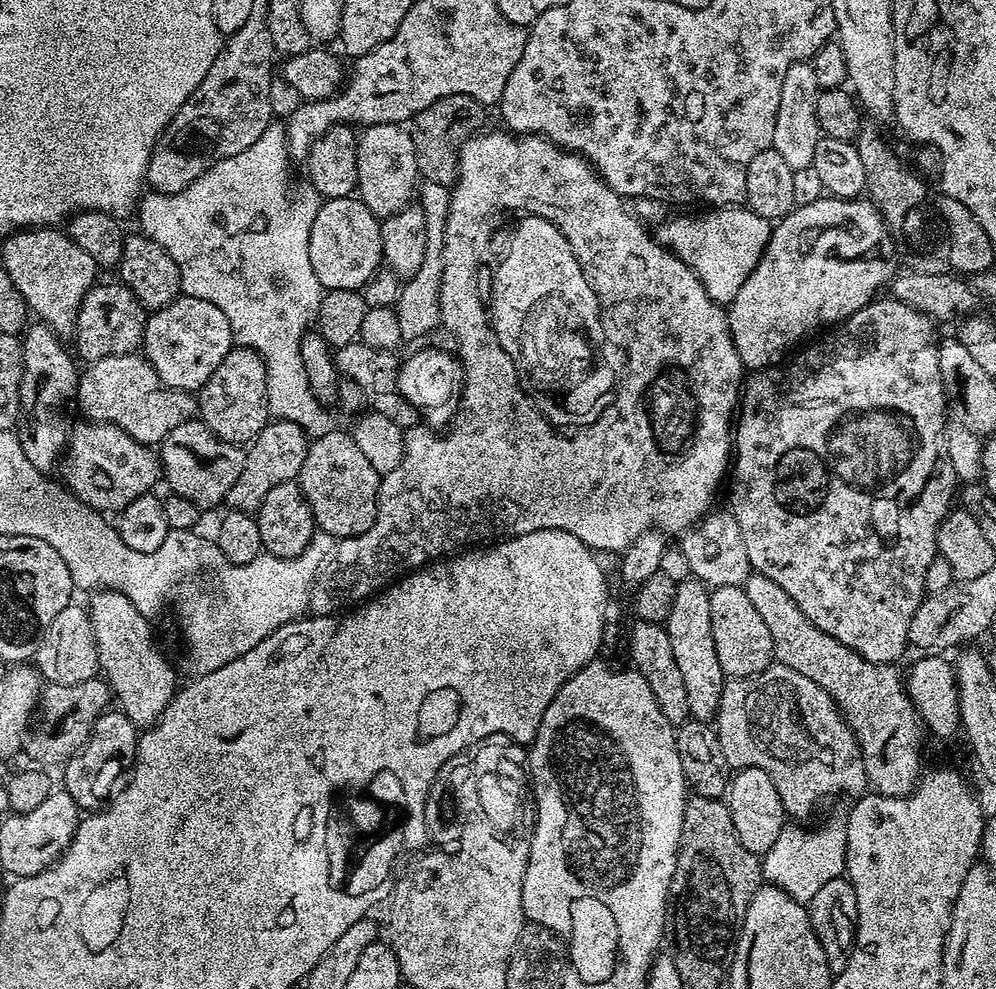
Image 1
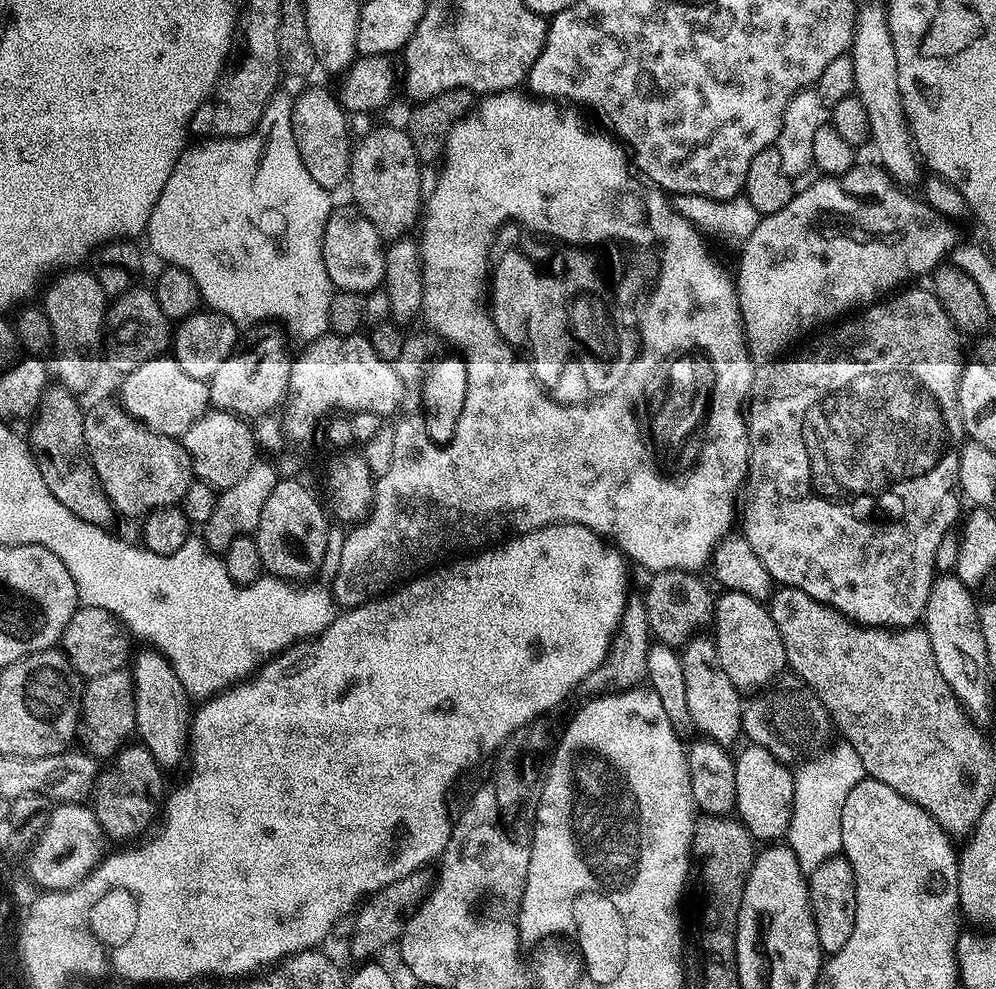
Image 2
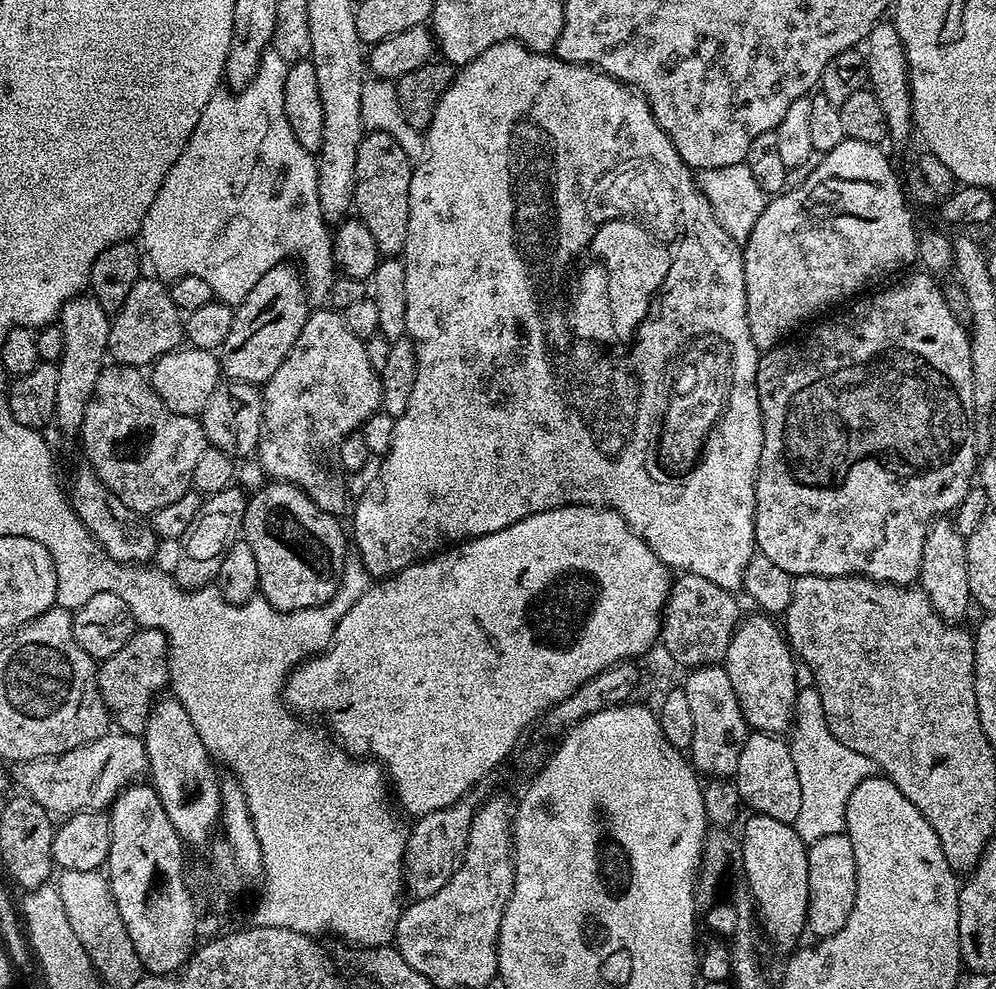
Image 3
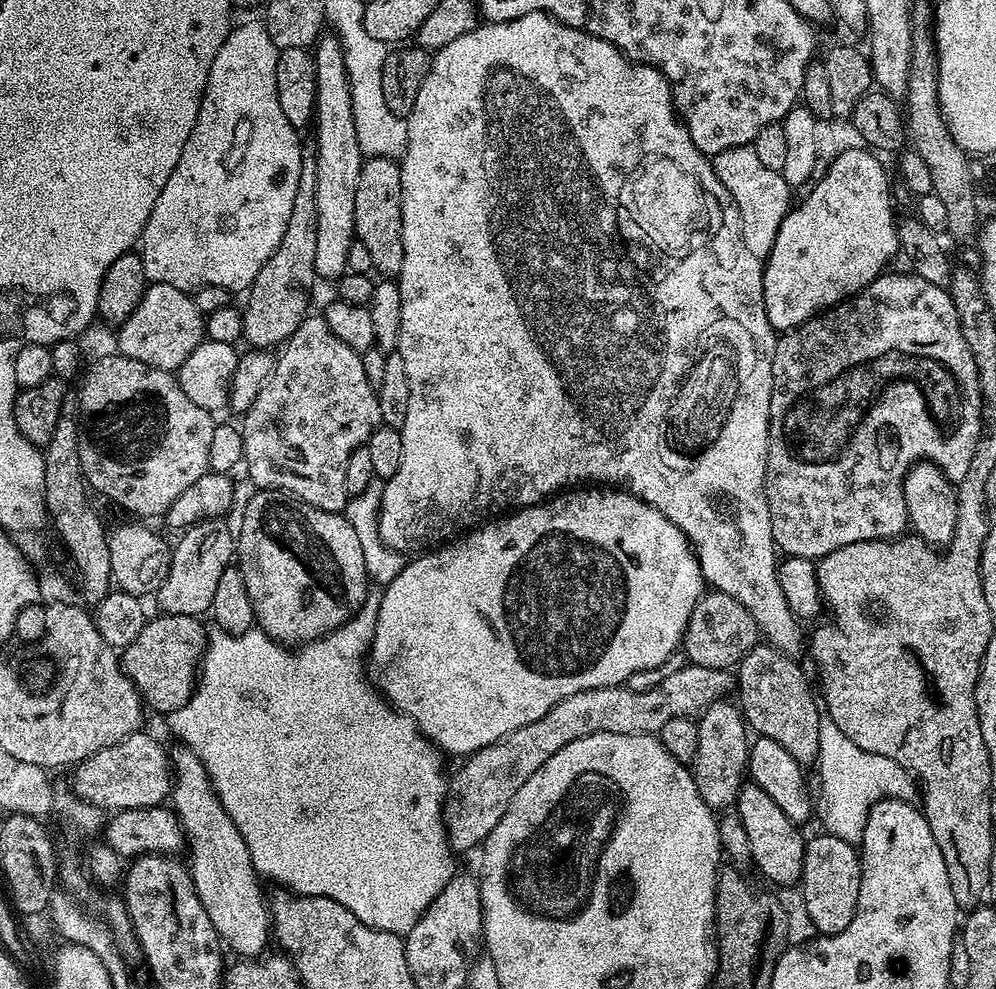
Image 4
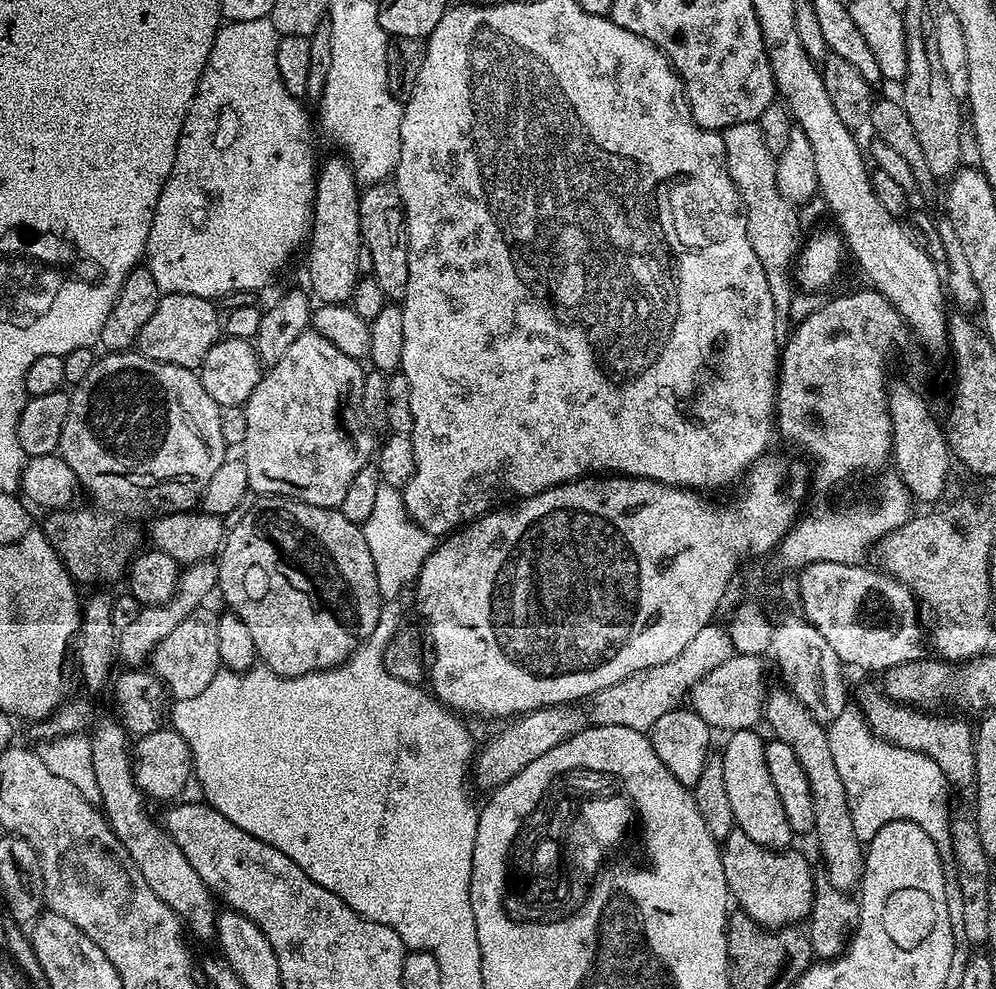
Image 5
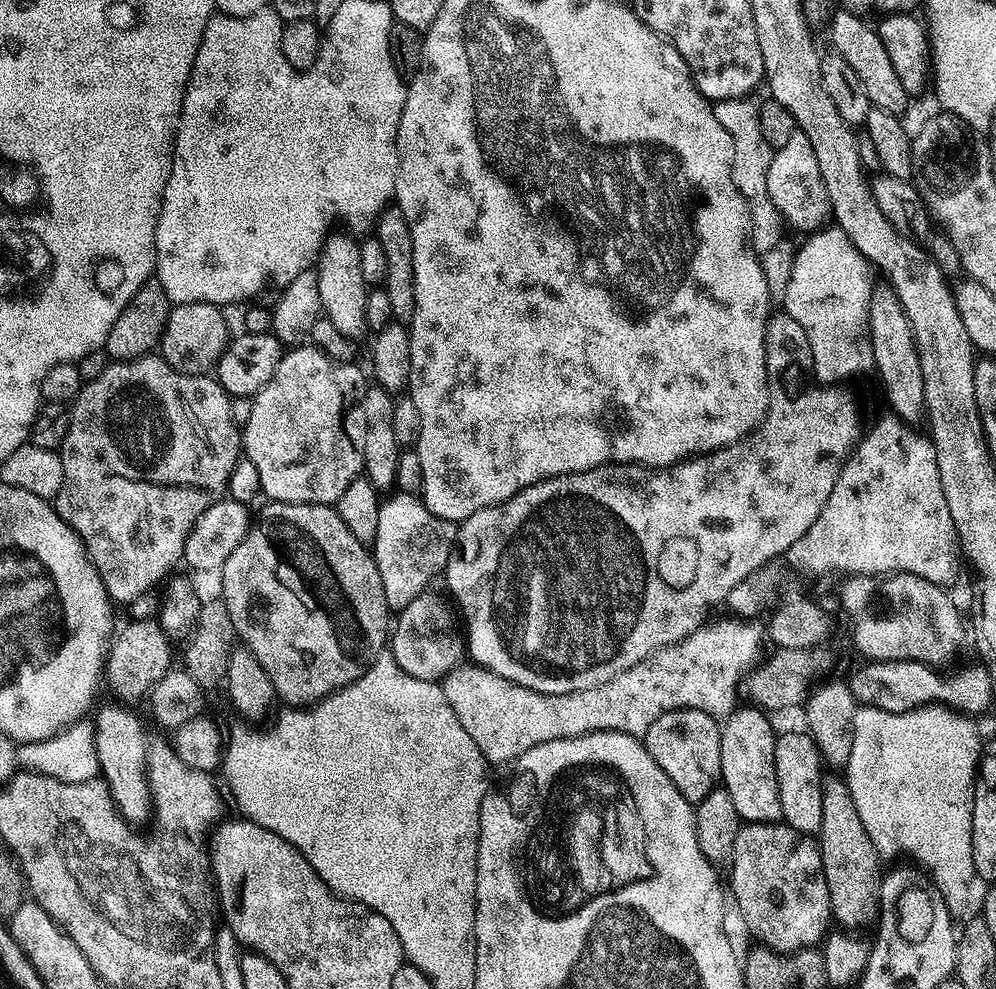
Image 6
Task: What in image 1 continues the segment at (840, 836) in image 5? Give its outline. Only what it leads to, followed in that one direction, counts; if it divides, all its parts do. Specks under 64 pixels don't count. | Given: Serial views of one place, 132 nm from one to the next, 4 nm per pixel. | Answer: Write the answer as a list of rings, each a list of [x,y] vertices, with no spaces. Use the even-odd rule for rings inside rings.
[[[735,584],[711,589],[710,626],[714,630],[714,646],[718,649],[718,662],[722,662],[725,677],[753,676],[774,662],[774,642],[766,618],[762,618],[758,606],[746,598],[743,586]]]

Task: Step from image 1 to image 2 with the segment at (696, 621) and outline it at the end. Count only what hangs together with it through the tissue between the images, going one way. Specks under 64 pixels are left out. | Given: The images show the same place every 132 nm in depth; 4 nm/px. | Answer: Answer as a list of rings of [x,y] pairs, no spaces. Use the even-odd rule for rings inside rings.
[[[693,638],[683,645],[679,653],[682,662],[682,678],[686,678],[686,703],[690,705],[690,718],[694,718],[694,726],[701,737],[713,740],[715,744],[720,744],[726,749],[733,747],[732,743],[736,739],[741,739],[742,729],[744,727],[744,704],[740,696],[741,689],[730,682],[730,677],[726,675],[726,670],[718,662],[718,650],[711,639],[700,640],[704,638]]]

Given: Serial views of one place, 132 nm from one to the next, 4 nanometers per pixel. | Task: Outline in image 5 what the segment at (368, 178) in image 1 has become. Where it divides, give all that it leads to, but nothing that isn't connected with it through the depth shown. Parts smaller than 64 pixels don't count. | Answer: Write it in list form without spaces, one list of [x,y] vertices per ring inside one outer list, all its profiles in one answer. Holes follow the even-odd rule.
[[[381,182],[369,184],[361,191],[358,206],[360,219],[360,239],[362,246],[370,250],[373,270],[370,273],[382,286],[389,302],[403,301],[406,294],[406,282],[410,278],[410,250],[408,249],[408,231],[404,221],[404,203],[395,183]]]

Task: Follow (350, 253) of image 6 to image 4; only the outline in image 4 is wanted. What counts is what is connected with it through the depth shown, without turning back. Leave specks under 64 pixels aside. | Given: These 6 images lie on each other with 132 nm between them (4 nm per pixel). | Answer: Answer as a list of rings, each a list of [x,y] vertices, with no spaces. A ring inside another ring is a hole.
[[[321,35],[314,45],[316,57],[316,115],[314,129],[316,157],[318,158],[318,251],[314,254],[316,275],[321,281],[339,281],[348,271],[348,255],[356,234],[354,226],[354,190],[358,190],[358,174],[362,153],[358,130],[354,126],[352,91],[344,61],[340,37]]]

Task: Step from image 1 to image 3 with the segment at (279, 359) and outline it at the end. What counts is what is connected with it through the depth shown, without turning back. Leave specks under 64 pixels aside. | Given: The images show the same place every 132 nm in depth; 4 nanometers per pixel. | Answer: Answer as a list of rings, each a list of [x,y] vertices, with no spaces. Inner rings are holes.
[[[266,50],[260,55],[260,65],[254,74],[254,78],[246,87],[239,89],[235,94],[228,94],[232,96],[214,94],[210,98],[210,102],[206,102],[206,106],[194,126],[182,154],[178,154],[174,166],[170,166],[170,170],[166,174],[154,202],[150,202],[150,210],[146,210],[146,218],[142,222],[138,233],[143,255],[146,257],[147,263],[148,260],[152,263],[153,270],[157,272],[153,273],[161,281],[171,282],[183,276],[203,278],[210,286],[213,297],[217,301],[235,306],[246,298],[246,294],[250,294],[250,290],[254,290],[254,282],[258,282],[258,278],[262,278],[276,264],[285,263],[289,258],[292,258],[288,256],[294,255],[295,252],[301,252],[302,255],[308,256],[308,260],[312,264],[318,263],[320,256],[327,257],[331,253],[332,242],[327,235],[325,237],[311,236],[312,212],[314,216],[313,205],[311,203],[308,203],[309,205],[300,204],[303,202],[304,196],[302,193],[296,192],[296,184],[303,182],[304,172],[311,173],[313,171],[314,160],[310,153],[296,141],[294,134],[288,129],[288,125],[284,123],[285,67],[286,61],[277,52]]]

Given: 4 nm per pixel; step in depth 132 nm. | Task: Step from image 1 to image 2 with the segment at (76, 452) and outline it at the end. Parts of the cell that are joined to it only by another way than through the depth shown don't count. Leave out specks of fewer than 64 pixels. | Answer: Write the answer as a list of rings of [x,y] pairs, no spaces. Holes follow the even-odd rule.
[[[119,403],[96,404],[92,409],[89,407],[84,413],[84,437],[96,476],[100,479],[104,493],[108,495],[121,517],[143,518],[156,508],[171,508],[179,505],[186,490],[192,484],[194,479],[192,455],[186,451],[183,443],[177,437],[156,432],[143,421],[136,420]]]

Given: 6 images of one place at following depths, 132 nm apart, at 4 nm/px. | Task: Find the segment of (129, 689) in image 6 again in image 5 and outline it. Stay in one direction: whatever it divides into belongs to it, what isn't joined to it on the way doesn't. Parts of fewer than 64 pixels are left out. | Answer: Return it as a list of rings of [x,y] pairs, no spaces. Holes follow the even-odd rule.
[[[203,560],[197,564],[189,564],[180,573],[180,581],[175,594],[170,602],[165,604],[149,604],[141,607],[138,618],[130,622],[130,626],[119,629],[118,632],[118,656],[121,661],[125,660],[128,666],[144,666],[152,659],[152,651],[171,634],[179,624],[193,612],[201,607],[204,600],[211,592],[215,593],[218,588],[218,567],[212,560]]]

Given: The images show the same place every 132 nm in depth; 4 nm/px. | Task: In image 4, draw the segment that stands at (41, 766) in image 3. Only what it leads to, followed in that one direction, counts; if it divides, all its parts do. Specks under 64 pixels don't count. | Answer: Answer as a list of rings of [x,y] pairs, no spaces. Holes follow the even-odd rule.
[[[141,730],[130,734],[122,742],[118,742],[113,748],[103,748],[100,752],[96,752],[93,756],[88,757],[86,760],[81,760],[79,764],[75,765],[74,771],[76,772],[72,776],[72,785],[70,785],[71,791],[76,794],[80,799],[86,800],[92,803],[96,807],[100,807],[105,810],[119,810],[121,808],[159,808],[169,799],[172,791],[172,765],[170,763],[169,753],[164,753],[164,748],[155,740],[152,736],[147,736],[147,731]]]

